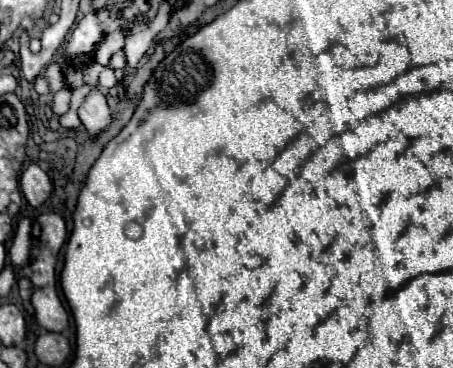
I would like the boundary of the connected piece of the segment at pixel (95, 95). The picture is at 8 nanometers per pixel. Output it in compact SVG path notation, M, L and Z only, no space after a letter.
M94 88L88 94L86 102L78 108L78 116L90 136L98 136L112 124L112 112L110 112L106 96L102 94L100 88Z

